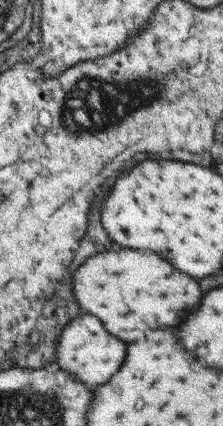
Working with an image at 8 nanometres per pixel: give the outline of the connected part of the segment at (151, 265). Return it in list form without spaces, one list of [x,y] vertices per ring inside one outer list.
[[[123,249],[119,253],[99,253],[87,259],[73,279],[79,305],[99,317],[107,331],[119,339],[141,339],[149,329],[177,327],[203,301],[203,291],[195,279],[179,273],[171,263],[151,251]]]

